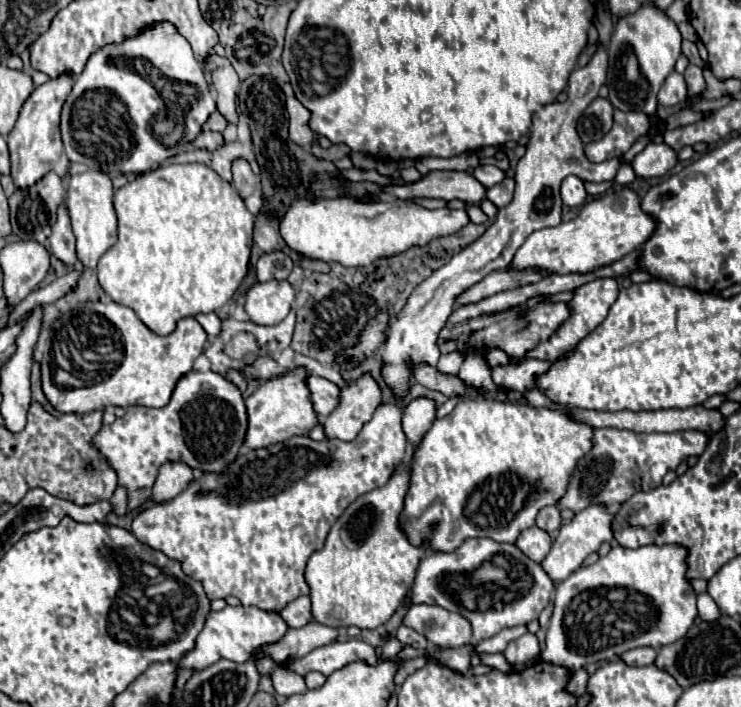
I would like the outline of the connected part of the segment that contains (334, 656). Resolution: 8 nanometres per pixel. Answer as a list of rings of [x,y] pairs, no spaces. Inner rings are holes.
[[[359,639],[337,641],[331,645],[313,649],[307,657],[293,661],[289,667],[293,671],[297,671],[299,675],[307,675],[309,671],[321,671],[325,677],[329,677],[333,671],[343,669],[355,661],[363,661],[367,665],[377,665],[375,649]]]

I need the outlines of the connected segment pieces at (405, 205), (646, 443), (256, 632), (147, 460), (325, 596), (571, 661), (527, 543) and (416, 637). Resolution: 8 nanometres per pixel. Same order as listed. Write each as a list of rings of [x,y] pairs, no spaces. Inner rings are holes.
[[[311,197],[311,201],[295,201],[287,209],[285,217],[279,223],[279,233],[289,249],[301,253],[307,259],[319,259],[325,263],[341,263],[343,267],[367,267],[377,259],[387,259],[407,251],[409,247],[423,247],[435,237],[451,235],[463,229],[469,223],[467,209],[425,209],[415,201],[351,201],[351,197]]]
[[[593,429],[593,447],[583,461],[575,467],[575,473],[571,473],[571,481],[567,483],[567,493],[557,501],[559,509],[571,509],[571,511],[583,511],[589,505],[603,505],[607,511],[617,511],[619,503],[627,501],[635,489],[649,491],[651,487],[659,487],[663,481],[663,475],[669,469],[675,469],[683,459],[691,455],[701,455],[707,445],[707,435],[701,431],[679,431],[679,433],[633,433],[625,429]]]
[[[227,605],[223,611],[211,611],[207,615],[205,627],[201,629],[197,641],[195,641],[195,649],[191,649],[191,653],[185,653],[179,661],[177,667],[187,667],[193,671],[205,669],[209,665],[213,665],[219,659],[231,659],[237,663],[243,663],[251,657],[251,653],[265,645],[265,643],[273,643],[279,641],[287,631],[287,623],[277,615],[277,613],[263,613],[263,609],[255,609],[255,607],[231,607]]]
[[[189,371],[177,381],[169,405],[165,405],[161,409],[129,407],[127,415],[121,419],[115,419],[113,425],[103,427],[97,433],[97,437],[93,439],[93,443],[109,459],[111,467],[117,471],[119,485],[125,485],[129,491],[129,507],[135,509],[151,497],[151,487],[155,483],[157,471],[165,461],[179,461],[181,453],[183,453],[183,457],[191,457],[191,461],[183,461],[183,463],[187,463],[193,469],[223,471],[239,455],[239,451],[243,447],[245,431],[247,431],[247,413],[245,413],[245,403],[243,403],[241,391],[219,373]]]
[[[409,463],[399,465],[387,485],[377,487],[365,495],[359,495],[335,521],[335,525],[331,527],[325,539],[325,545],[309,557],[305,567],[305,581],[311,591],[309,593],[311,613],[317,623],[335,629],[349,627],[349,625],[379,627],[395,613],[395,609],[409,595],[419,561],[423,559],[427,545],[423,547],[411,545],[405,533],[399,529],[399,513],[403,509],[407,487],[409,487]]]
[[[615,545],[593,565],[579,567],[569,579],[561,581],[555,587],[553,615],[547,629],[545,649],[541,651],[541,661],[561,665],[573,673],[589,663],[619,659],[621,653],[635,647],[661,649],[663,645],[681,639],[697,617],[697,595],[693,593],[685,577],[685,555],[687,551],[677,545],[649,545],[639,549],[625,549],[621,545]]]
[[[533,525],[531,529],[525,529],[525,531],[519,535],[519,539],[517,539],[515,545],[517,545],[529,559],[541,563],[543,557],[545,557],[545,555],[549,553],[549,549],[551,549],[551,537],[549,537],[543,529],[539,529],[537,525]]]
[[[401,625],[401,627],[397,629],[395,637],[397,637],[397,639],[401,641],[401,645],[403,645],[401,653],[397,655],[397,657],[403,659],[403,661],[417,659],[417,657],[423,655],[423,653],[427,651],[427,647],[429,647],[429,643],[427,643],[427,639],[425,639],[423,635],[419,635],[417,631],[413,631],[411,627],[405,627],[405,625]]]

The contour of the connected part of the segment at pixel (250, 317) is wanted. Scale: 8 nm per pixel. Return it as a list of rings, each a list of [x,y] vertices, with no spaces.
[[[267,281],[255,283],[245,295],[247,321],[257,325],[277,325],[281,323],[295,299],[295,291],[287,281]]]

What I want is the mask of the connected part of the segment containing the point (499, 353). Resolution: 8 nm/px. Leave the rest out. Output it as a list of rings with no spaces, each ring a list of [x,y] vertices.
[[[487,349],[485,353],[485,359],[489,363],[489,367],[497,367],[497,365],[507,365],[511,361],[511,357],[507,357],[507,353],[503,353],[503,349]]]

